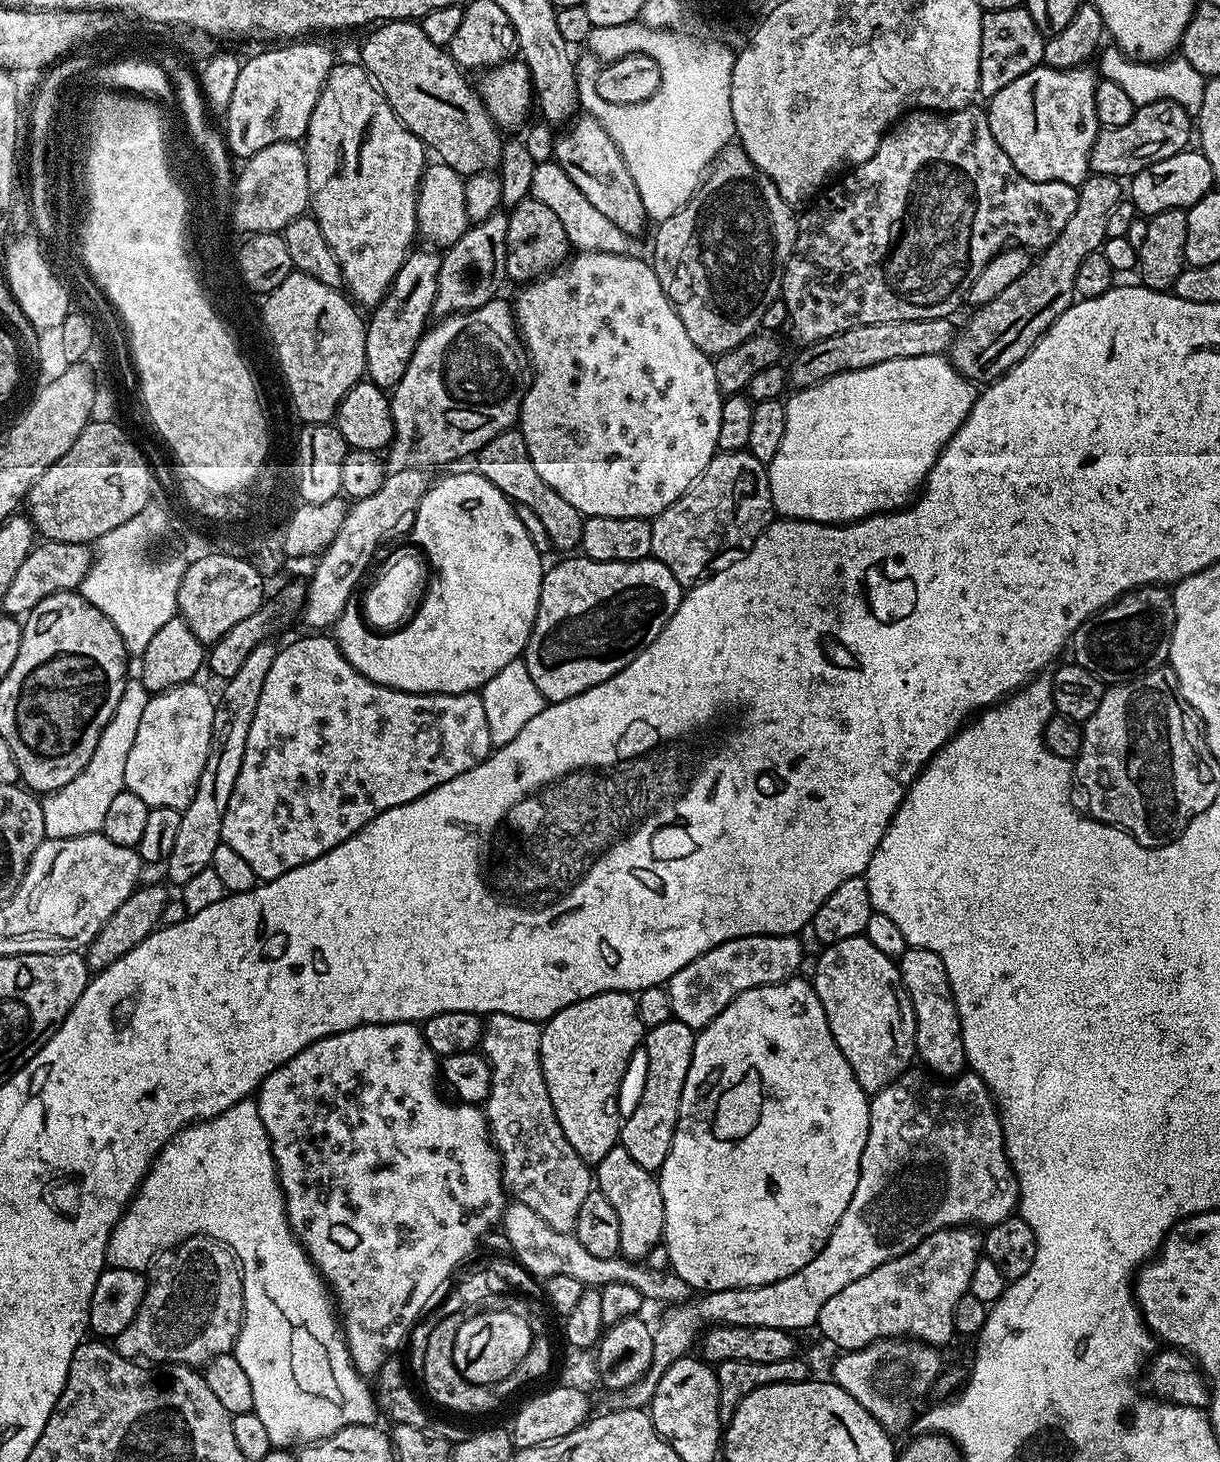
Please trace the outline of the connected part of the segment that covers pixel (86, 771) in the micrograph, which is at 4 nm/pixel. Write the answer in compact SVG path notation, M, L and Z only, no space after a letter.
M129 679L124 685L122 698L118 698L114 714L110 714L110 722L106 722L98 738L98 746L94 746L94 754L90 754L90 762L82 766L82 774L78 774L74 782L66 782L66 786L62 786L57 792L47 793L40 800L44 834L47 839L78 838L103 829L106 809L118 793L125 791L126 758L130 755L134 737L138 735L138 726L142 713L146 710L149 695L141 680Z

